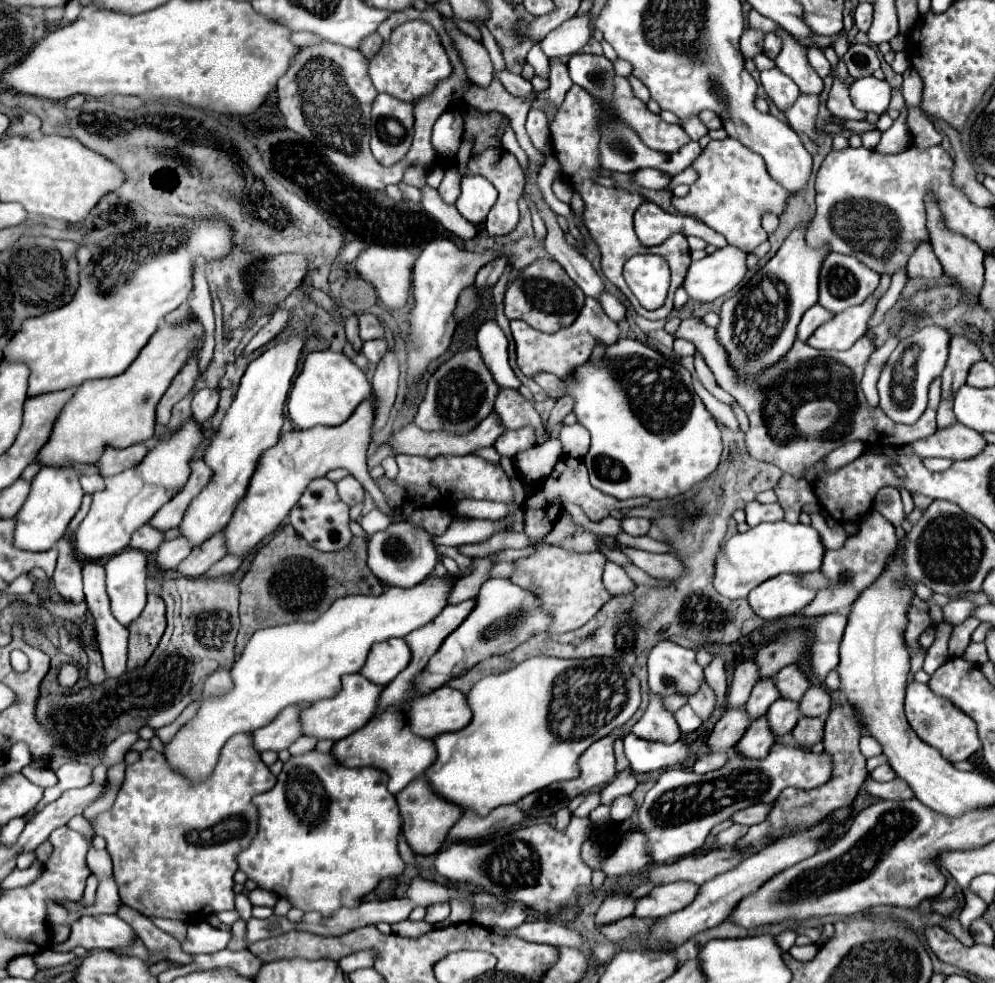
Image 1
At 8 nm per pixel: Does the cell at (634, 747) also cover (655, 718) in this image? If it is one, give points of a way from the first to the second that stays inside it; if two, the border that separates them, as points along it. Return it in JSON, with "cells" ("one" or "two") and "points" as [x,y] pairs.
{"cells":"two","points":[[631,733],[633,733],[635,736],[638,736],[639,738],[644,738],[645,740],[663,741],[664,743],[675,743],[678,739],[684,738]]}

